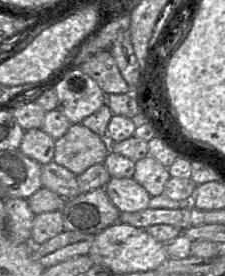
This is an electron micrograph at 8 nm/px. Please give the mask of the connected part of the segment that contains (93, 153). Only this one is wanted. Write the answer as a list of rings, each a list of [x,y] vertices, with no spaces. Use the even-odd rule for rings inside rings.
[[[82,123],[71,124],[67,132],[55,140],[53,161],[76,176],[93,165],[103,163],[110,151],[106,138],[102,138]]]

